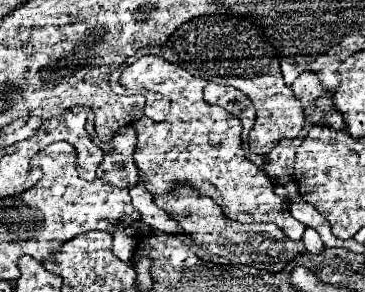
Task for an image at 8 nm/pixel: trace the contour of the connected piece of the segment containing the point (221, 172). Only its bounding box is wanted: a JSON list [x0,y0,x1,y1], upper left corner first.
[119,55,305,241]

